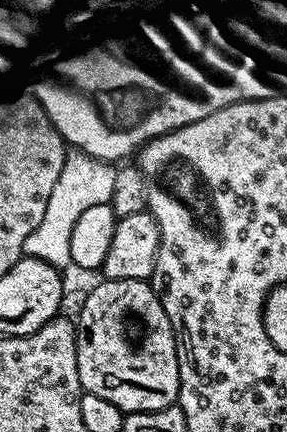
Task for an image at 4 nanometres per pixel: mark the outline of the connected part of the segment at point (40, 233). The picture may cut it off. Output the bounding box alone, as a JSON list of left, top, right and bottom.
[23,151,117,267]

